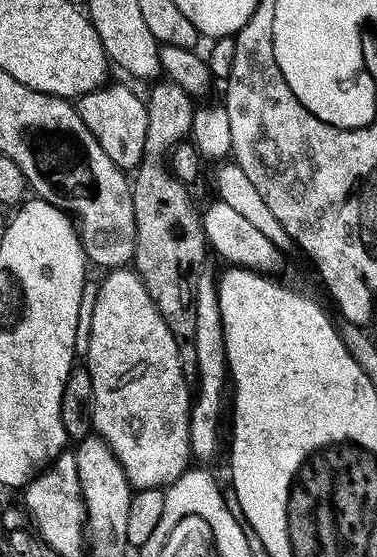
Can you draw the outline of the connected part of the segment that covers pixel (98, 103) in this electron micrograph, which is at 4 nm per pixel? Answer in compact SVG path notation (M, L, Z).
M105 83L78 98L77 108L85 127L93 131L93 139L101 143L101 151L105 151L119 169L131 171L143 163L145 131L149 127L147 107L144 98L138 97L129 86L111 84Z

